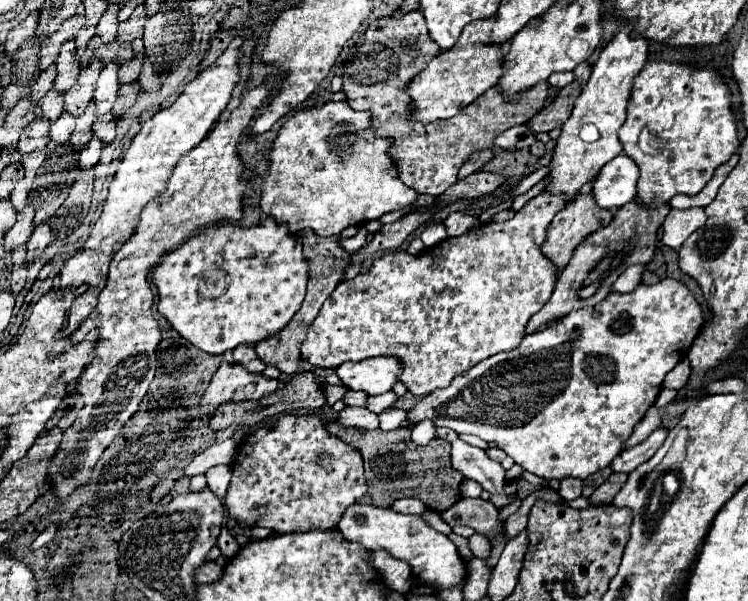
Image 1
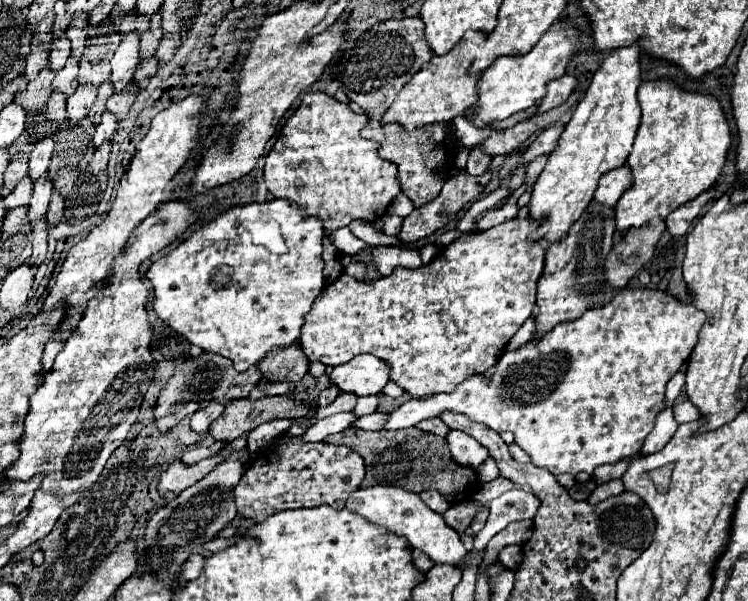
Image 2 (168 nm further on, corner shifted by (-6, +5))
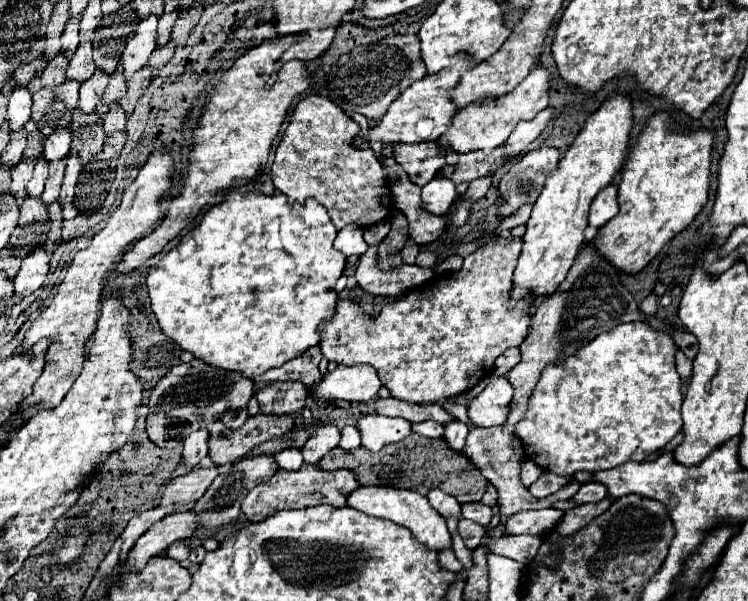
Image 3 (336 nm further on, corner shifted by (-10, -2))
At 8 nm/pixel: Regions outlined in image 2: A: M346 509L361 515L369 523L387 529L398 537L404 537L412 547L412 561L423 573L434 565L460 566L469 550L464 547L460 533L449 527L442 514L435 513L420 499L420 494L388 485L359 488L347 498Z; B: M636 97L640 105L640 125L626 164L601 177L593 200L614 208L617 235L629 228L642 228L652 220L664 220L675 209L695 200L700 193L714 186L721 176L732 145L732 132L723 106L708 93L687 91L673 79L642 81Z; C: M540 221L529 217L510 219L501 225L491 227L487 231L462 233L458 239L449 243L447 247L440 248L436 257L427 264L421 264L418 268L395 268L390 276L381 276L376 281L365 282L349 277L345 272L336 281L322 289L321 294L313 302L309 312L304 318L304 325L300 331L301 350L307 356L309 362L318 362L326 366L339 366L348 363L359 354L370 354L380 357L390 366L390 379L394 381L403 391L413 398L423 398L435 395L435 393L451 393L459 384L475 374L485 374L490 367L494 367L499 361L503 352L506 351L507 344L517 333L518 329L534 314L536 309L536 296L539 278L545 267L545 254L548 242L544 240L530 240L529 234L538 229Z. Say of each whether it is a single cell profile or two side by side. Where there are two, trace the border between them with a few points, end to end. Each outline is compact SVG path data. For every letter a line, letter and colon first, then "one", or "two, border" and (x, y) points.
A: two, border (412, 548), (414, 547), (422, 551), (434, 564)
B: two, border (627, 163), (627, 167), (631, 172), (631, 183), (614, 207)
C: one

